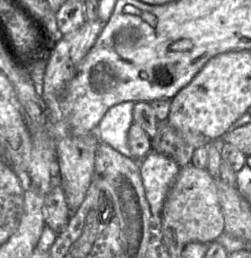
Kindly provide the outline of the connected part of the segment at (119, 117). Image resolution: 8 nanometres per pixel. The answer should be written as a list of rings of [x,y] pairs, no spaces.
[[[126,101],[112,106],[96,128],[99,142],[110,145],[121,154],[132,157],[128,146],[128,132],[133,124],[135,102]]]

